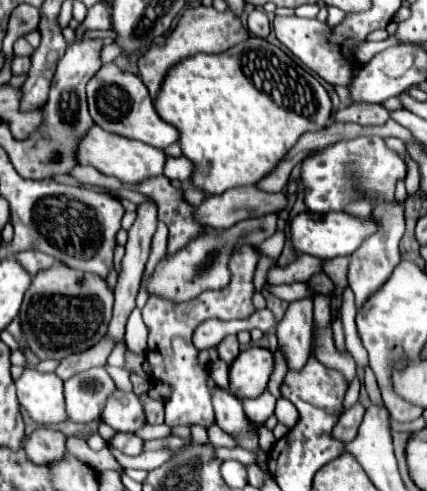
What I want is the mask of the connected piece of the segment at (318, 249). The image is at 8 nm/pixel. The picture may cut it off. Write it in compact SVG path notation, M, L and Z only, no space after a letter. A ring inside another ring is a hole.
M301 212L289 224L289 238L297 254L309 254L321 260L329 260L337 256L351 256L361 246L361 242L375 230L377 230L377 224L371 218L367 220L353 218L343 212L331 212L331 214Z

